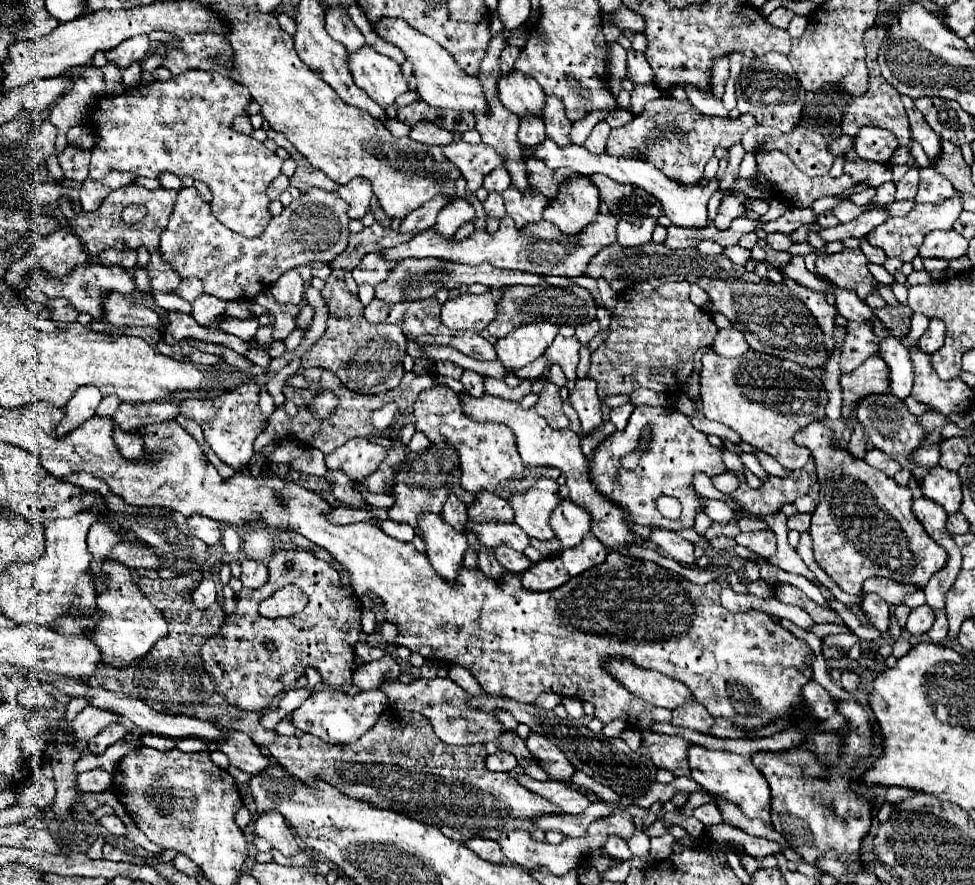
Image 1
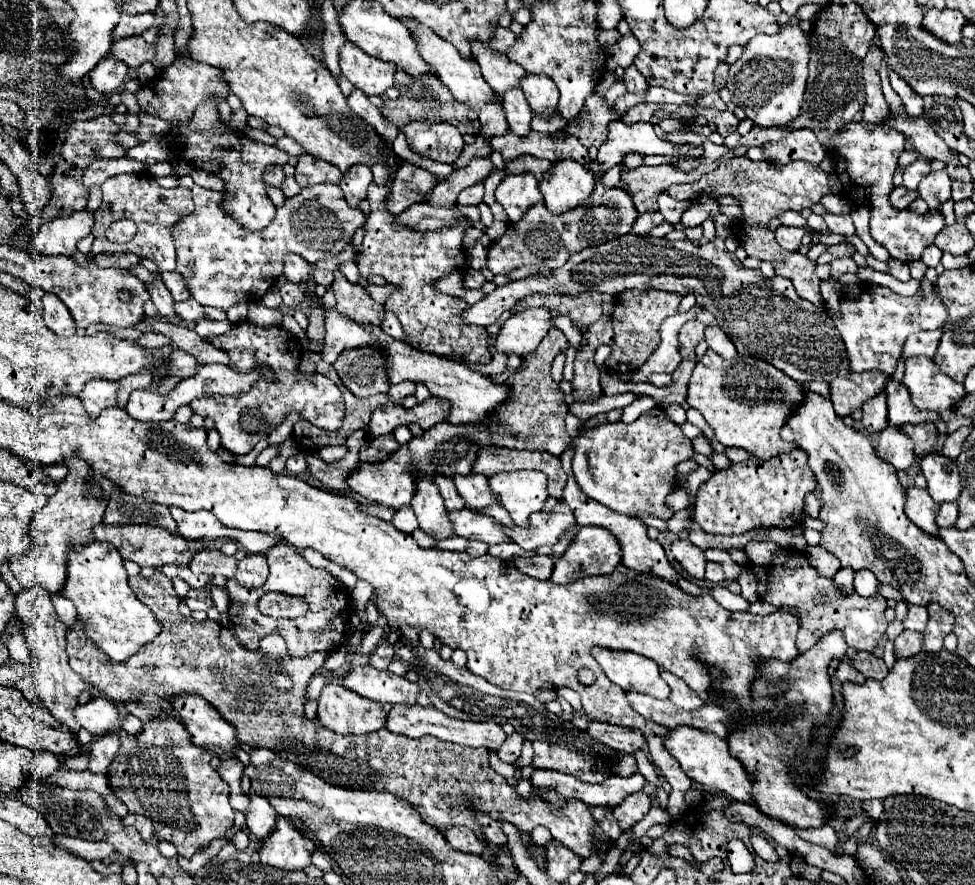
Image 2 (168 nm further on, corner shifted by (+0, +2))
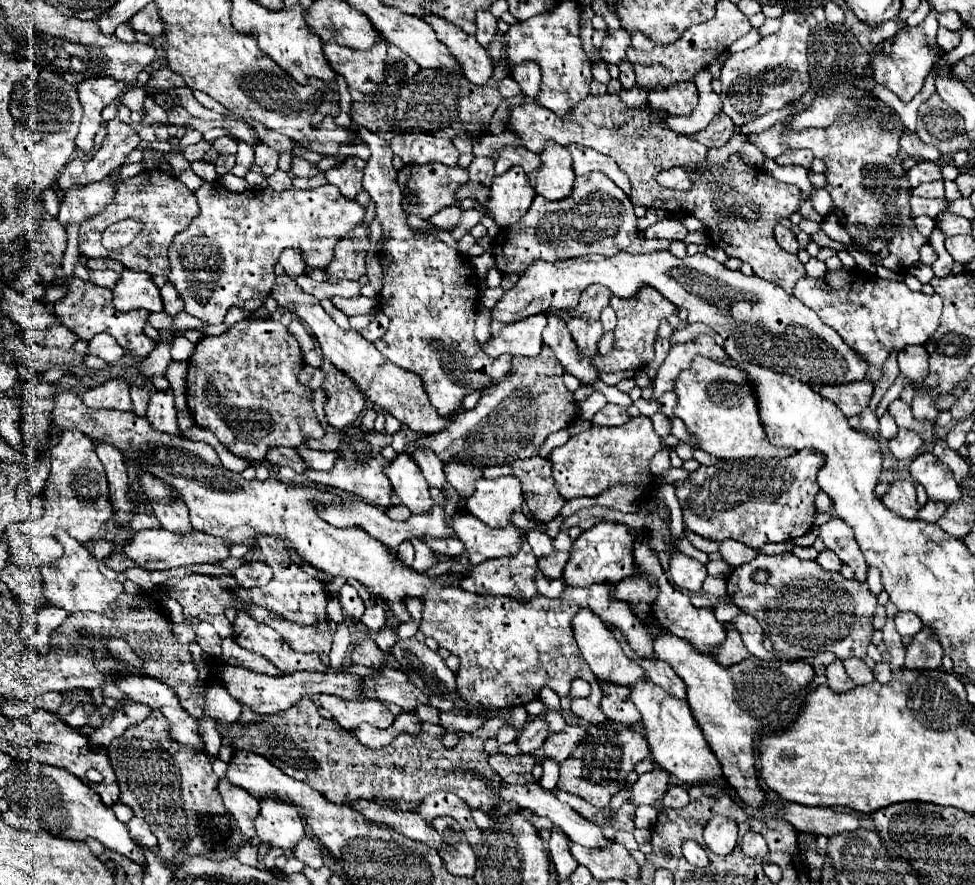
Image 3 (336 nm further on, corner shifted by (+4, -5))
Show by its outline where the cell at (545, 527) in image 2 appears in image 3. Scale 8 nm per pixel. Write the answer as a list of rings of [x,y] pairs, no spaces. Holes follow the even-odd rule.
[[[465,511],[455,513],[455,519],[451,519],[451,529],[463,541],[471,565],[495,557],[513,555],[521,547],[521,533],[517,527],[487,527],[485,523],[481,523]]]

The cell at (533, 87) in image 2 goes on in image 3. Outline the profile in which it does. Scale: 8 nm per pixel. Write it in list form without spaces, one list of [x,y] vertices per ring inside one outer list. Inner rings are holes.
[[[521,63],[519,67],[513,67],[511,77],[521,85],[521,91],[529,99],[537,97],[539,85],[541,85],[541,71],[539,71],[537,63]]]

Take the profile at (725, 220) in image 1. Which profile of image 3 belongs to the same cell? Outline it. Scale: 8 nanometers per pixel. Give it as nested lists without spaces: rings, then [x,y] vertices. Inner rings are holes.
[[[657,251],[653,255],[619,253],[615,257],[585,255],[585,257],[575,257],[575,259],[567,259],[561,263],[547,263],[547,261],[531,263],[531,267],[527,267],[527,271],[523,271],[523,275],[515,283],[515,287],[505,291],[503,297],[499,299],[499,303],[491,309],[491,319],[499,319],[503,323],[513,323],[513,321],[521,321],[529,315],[545,313],[547,309],[569,311],[579,303],[579,295],[591,283],[601,283],[613,295],[625,297],[625,299],[633,297],[639,291],[639,287],[643,287],[643,285],[655,287],[673,305],[677,305],[679,309],[687,309],[691,315],[691,323],[701,321],[701,323],[707,323],[713,331],[717,331],[727,341],[725,351],[727,351],[727,355],[731,355],[731,359],[751,361],[751,363],[775,369],[775,371],[783,371],[783,373],[803,379],[805,383],[809,383],[809,381],[823,383],[823,385],[825,383],[827,385],[851,383],[851,381],[863,381],[867,375],[867,361],[859,359],[859,355],[855,355],[855,351],[851,351],[851,347],[847,347],[843,343],[843,339],[815,315],[815,311],[811,311],[809,307],[799,303],[799,299],[785,293],[775,283],[759,279],[757,275],[745,277],[741,271],[729,271],[715,259],[707,257],[705,253],[697,253],[693,257],[683,257],[683,259],[673,257],[669,251]]]

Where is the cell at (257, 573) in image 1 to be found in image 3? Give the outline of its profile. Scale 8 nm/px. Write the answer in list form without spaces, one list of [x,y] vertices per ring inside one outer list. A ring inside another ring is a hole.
[[[251,561],[241,565],[239,569],[235,569],[233,577],[237,579],[239,587],[263,587],[271,581],[271,567],[267,563],[259,563],[259,561]]]

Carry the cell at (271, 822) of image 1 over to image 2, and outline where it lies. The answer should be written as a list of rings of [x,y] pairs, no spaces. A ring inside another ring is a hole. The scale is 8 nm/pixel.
[[[251,794],[249,798],[251,798],[251,804],[249,804],[249,810],[245,812],[247,826],[251,834],[255,834],[257,838],[267,838],[275,830],[277,812],[275,808],[271,808],[267,798],[259,794]]]

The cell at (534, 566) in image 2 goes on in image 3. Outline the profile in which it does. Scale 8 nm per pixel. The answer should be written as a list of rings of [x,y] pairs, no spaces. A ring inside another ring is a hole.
[[[537,573],[535,583],[537,583],[539,593],[545,597],[559,597],[561,589],[565,589],[565,585],[561,585],[561,579],[547,579],[541,573]]]

